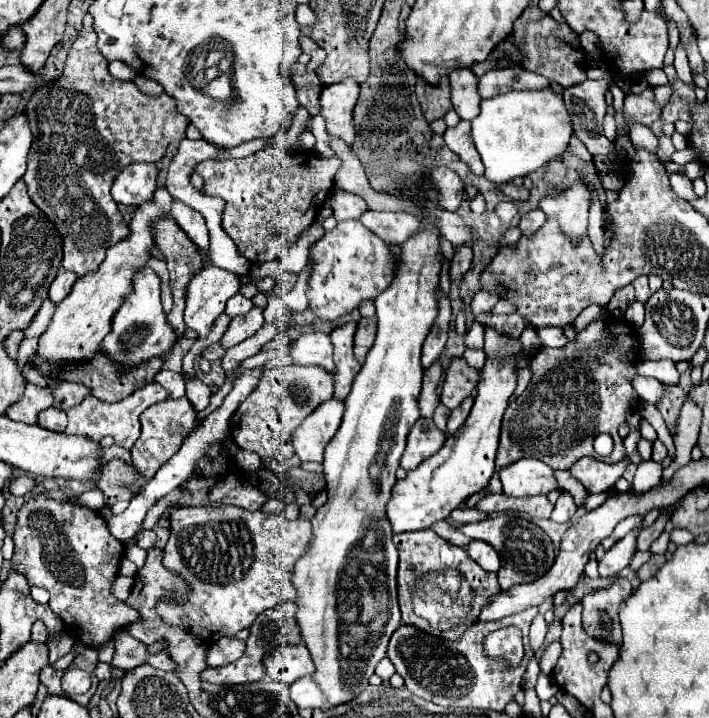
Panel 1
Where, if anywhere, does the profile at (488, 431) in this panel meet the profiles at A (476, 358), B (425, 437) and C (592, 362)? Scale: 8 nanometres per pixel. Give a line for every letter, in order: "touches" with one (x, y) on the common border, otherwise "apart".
A: touches (484, 363)
B: touches (428, 456)
C: touches (498, 438)

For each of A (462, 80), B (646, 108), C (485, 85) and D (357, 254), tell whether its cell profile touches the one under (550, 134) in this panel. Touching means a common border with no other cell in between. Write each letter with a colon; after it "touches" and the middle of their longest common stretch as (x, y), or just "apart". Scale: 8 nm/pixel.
A: touches (478, 110)
B: apart
C: touches (516, 89)
D: apart

